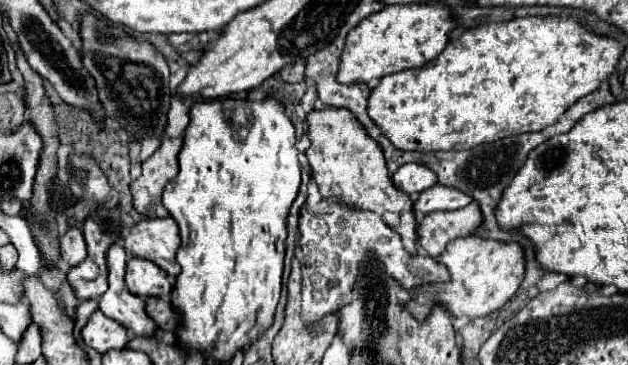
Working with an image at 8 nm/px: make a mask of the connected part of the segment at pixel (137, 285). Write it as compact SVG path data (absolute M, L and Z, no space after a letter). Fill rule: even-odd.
M137 257L127 263L125 283L127 289L137 297L169 297L173 289L167 273L161 271L161 267Z

